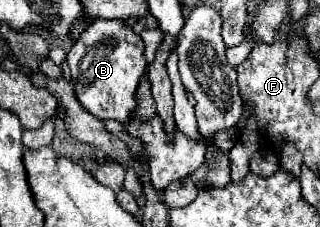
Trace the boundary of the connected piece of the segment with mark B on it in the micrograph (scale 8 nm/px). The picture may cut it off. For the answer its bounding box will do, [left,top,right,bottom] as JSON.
[66,19,146,121]

